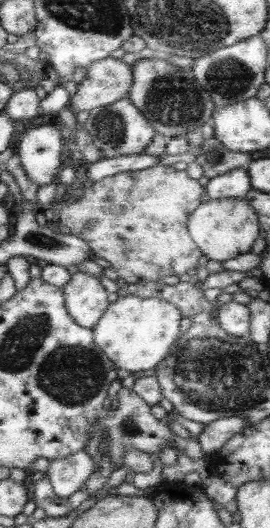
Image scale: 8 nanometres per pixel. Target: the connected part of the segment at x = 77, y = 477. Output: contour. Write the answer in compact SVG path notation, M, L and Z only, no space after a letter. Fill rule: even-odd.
M78 450L50 462L47 478L51 481L52 491L61 498L79 491L89 474L95 472L93 461L85 450Z

